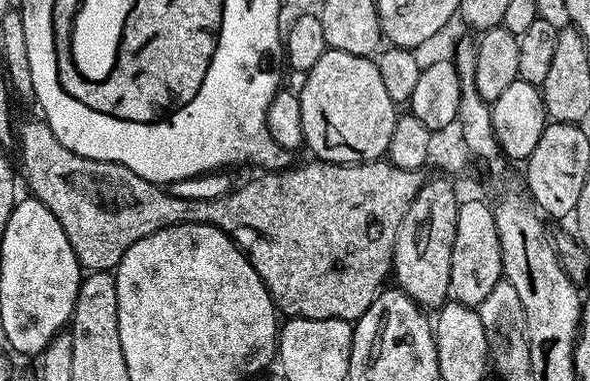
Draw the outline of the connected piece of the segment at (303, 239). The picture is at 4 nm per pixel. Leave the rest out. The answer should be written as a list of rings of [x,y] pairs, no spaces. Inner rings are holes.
[[[37,120],[26,121],[23,125],[19,124],[16,129],[17,140],[22,140],[22,173],[26,176],[26,185],[30,188],[29,192],[32,196],[40,203],[44,203],[44,207],[48,207],[48,211],[52,211],[52,215],[56,215],[56,219],[60,219],[60,227],[64,227],[64,235],[68,235],[68,243],[72,243],[72,251],[76,251],[76,259],[82,265],[83,270],[117,270],[120,259],[124,259],[124,255],[128,251],[128,247],[132,247],[132,243],[136,243],[156,231],[167,229],[173,225],[204,223],[205,225],[211,225],[217,229],[224,230],[242,248],[243,253],[250,258],[256,275],[260,275],[264,287],[270,293],[270,297],[274,301],[275,310],[286,319],[291,317],[303,317],[304,319],[340,319],[341,321],[351,323],[360,320],[364,315],[364,311],[368,311],[368,307],[372,307],[372,303],[378,298],[379,293],[382,292],[384,286],[387,284],[388,278],[391,276],[392,266],[394,264],[394,244],[398,238],[400,223],[404,223],[404,215],[408,211],[412,199],[416,199],[416,195],[422,190],[423,185],[428,180],[427,174],[424,175],[425,172],[422,169],[401,169],[390,164],[389,160],[386,159],[360,161],[357,165],[341,165],[335,161],[310,159],[307,165],[296,166],[297,164],[295,164],[293,167],[287,167],[277,171],[259,172],[257,174],[259,177],[254,177],[251,181],[244,182],[238,190],[235,188],[222,197],[212,199],[180,199],[179,196],[172,195],[169,188],[163,187],[157,181],[149,181],[140,175],[136,175],[136,171],[132,171],[120,163],[101,161],[100,159],[88,159],[84,155],[76,155],[76,151],[64,147],[64,143],[60,143],[60,139],[56,139],[52,127],[46,120]]]

